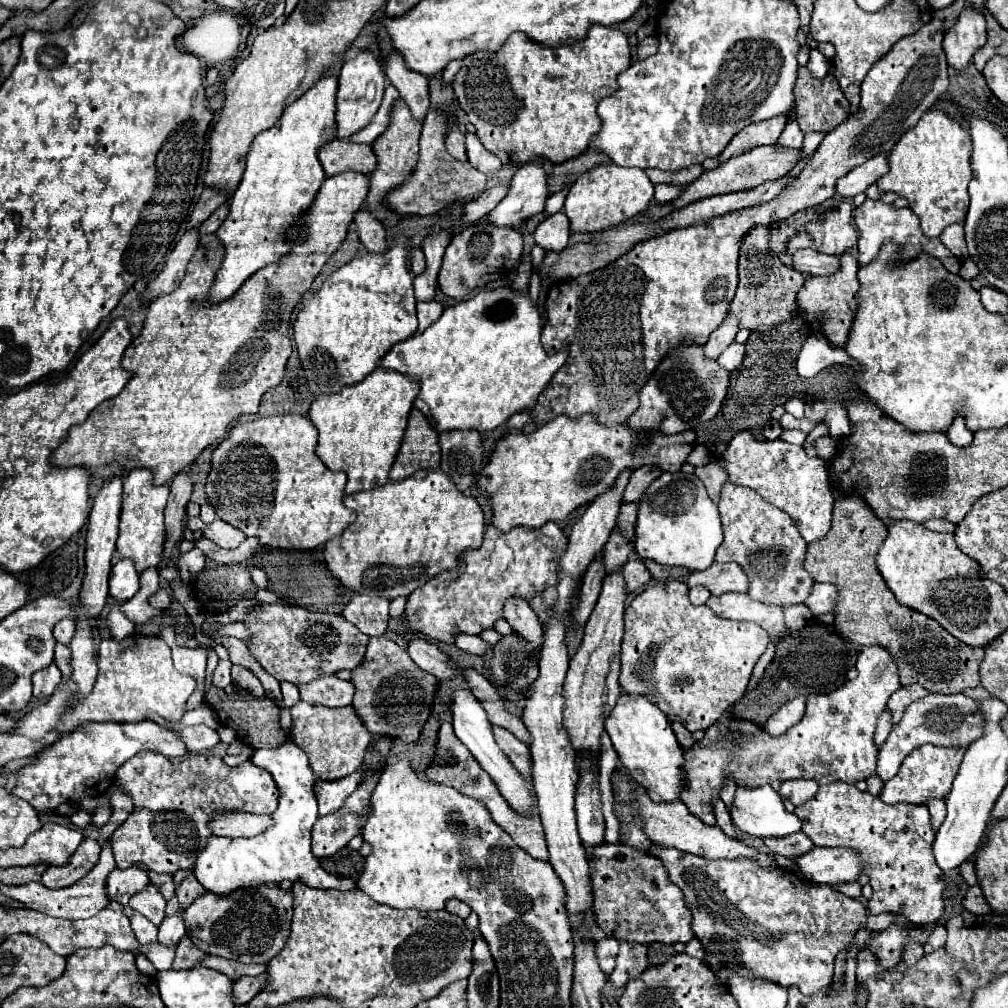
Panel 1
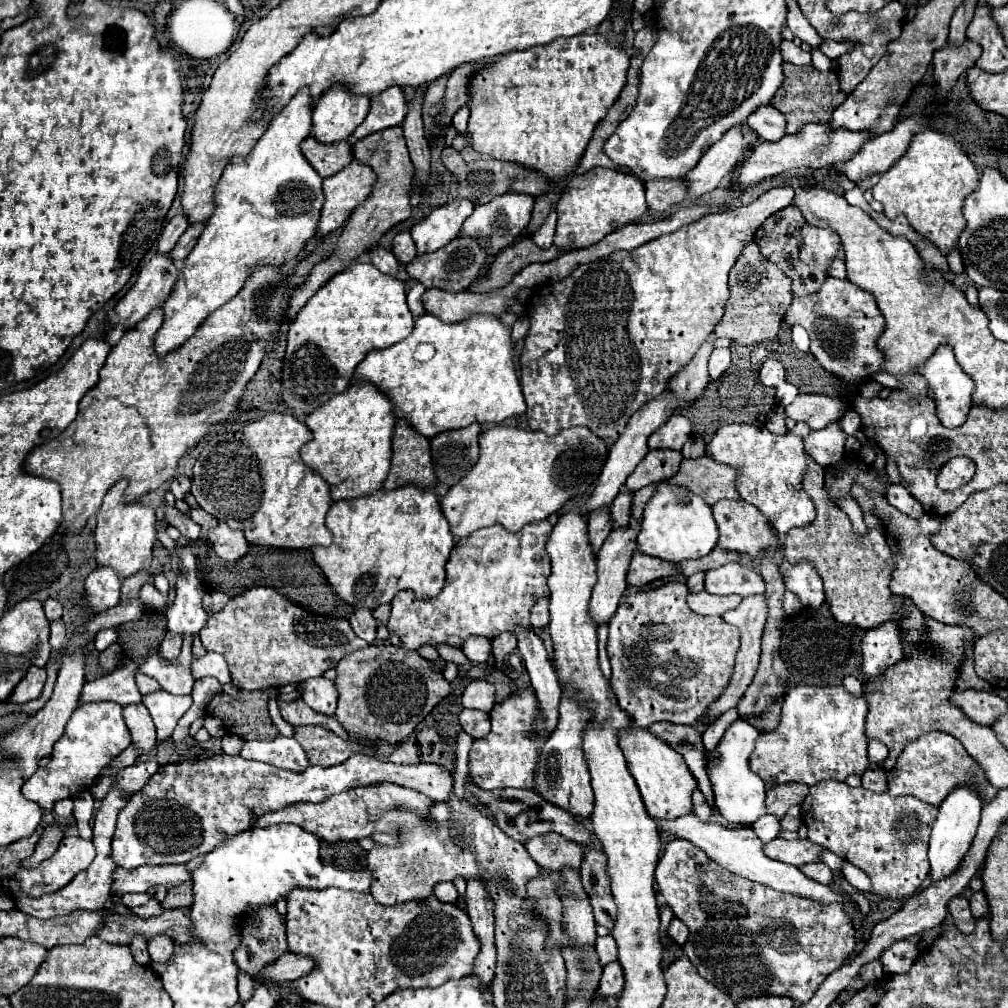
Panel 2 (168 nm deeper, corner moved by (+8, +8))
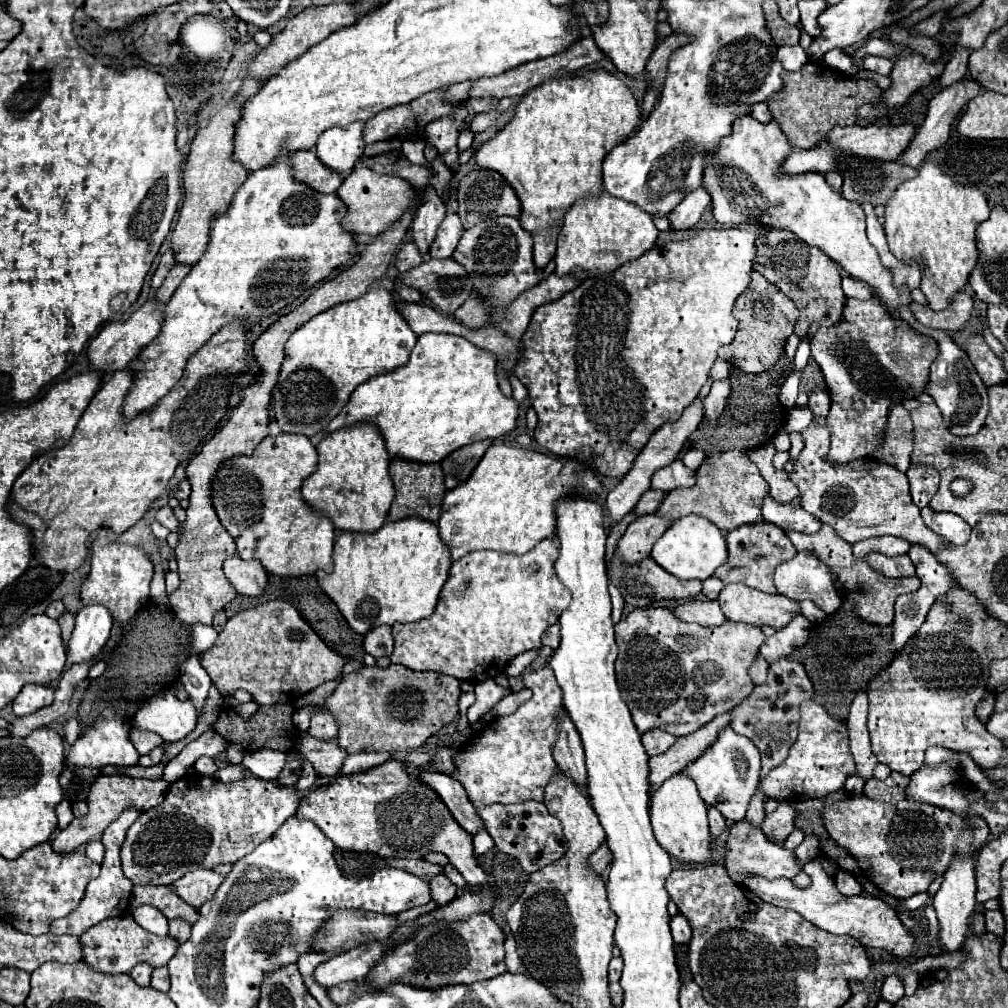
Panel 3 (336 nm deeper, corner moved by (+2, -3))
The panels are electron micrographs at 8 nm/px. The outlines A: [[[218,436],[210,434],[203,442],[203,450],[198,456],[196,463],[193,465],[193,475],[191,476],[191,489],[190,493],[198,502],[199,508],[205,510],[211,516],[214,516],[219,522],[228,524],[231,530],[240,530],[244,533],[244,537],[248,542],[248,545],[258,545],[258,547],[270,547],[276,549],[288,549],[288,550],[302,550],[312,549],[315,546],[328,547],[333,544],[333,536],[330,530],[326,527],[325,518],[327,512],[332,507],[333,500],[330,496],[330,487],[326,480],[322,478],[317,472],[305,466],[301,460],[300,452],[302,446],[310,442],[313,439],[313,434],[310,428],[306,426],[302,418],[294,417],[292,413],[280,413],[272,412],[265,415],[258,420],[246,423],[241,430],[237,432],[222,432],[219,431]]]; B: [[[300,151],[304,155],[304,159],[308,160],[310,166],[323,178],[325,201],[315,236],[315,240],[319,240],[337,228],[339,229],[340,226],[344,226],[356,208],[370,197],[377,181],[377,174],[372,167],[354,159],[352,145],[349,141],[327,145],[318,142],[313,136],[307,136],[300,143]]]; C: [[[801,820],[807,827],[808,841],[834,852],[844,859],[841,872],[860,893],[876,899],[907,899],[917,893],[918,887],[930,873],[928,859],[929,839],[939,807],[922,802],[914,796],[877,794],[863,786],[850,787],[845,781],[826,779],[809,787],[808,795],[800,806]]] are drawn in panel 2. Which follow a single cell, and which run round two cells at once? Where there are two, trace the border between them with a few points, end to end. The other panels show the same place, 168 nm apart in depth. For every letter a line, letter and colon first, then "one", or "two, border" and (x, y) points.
A: one
B: two, border (354, 160), (352, 159), (336, 173), (323, 179)
C: two, border (844, 860), (846, 859), (857, 865), (869, 878), (872, 887), (870, 894)

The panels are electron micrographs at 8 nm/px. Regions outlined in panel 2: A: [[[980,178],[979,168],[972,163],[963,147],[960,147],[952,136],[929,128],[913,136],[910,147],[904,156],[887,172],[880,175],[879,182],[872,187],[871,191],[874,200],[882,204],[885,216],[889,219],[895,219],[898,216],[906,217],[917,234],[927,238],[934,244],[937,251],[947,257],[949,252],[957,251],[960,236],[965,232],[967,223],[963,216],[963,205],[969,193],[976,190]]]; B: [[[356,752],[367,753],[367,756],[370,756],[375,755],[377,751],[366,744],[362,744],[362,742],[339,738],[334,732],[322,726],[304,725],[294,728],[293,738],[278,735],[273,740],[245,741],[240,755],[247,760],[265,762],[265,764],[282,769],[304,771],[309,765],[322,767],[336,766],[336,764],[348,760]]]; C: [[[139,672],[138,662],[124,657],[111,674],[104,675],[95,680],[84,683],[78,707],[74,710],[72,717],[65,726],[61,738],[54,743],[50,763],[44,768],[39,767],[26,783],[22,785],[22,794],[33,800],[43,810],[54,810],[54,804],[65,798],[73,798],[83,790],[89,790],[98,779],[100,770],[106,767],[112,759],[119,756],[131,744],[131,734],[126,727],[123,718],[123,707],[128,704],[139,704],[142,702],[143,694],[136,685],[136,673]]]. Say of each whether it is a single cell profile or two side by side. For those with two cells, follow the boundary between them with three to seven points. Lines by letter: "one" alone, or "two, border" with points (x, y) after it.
A: one
B: two, border (293, 737), (303, 750), (309, 764)
C: two, border (123, 706), (110, 700), (100, 700), (84, 703), (78, 707)

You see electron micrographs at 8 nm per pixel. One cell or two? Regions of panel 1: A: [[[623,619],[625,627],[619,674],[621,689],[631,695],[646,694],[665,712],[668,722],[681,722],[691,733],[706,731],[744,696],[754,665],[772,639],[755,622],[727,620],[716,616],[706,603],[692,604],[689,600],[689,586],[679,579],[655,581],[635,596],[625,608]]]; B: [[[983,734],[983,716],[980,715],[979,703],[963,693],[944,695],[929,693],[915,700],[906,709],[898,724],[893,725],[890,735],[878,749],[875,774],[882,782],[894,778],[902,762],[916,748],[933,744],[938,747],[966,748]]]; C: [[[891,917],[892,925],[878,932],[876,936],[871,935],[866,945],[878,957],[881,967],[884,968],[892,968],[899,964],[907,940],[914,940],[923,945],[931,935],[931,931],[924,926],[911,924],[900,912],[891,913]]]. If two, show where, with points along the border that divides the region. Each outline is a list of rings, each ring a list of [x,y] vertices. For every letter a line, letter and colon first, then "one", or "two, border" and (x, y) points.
A: one
B: one
C: one

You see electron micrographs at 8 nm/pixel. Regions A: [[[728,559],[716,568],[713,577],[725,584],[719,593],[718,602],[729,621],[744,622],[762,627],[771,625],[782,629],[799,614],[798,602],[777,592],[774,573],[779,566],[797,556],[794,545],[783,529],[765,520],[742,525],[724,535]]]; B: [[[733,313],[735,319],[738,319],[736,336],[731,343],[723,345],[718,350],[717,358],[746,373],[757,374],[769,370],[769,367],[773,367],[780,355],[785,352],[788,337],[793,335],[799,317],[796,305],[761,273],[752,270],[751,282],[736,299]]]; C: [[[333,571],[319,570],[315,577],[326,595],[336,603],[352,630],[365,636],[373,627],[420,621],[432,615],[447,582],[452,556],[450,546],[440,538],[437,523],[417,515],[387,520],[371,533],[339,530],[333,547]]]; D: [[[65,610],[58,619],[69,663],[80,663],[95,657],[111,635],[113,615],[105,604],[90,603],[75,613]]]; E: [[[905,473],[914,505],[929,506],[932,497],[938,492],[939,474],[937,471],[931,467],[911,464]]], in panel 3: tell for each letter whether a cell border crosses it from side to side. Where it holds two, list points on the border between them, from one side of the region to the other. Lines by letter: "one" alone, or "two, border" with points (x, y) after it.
A: two, border (725, 584), (742, 582), (764, 592), (777, 593)
B: one
C: one
D: two, border (75, 617), (74, 626), (66, 646)
E: one

